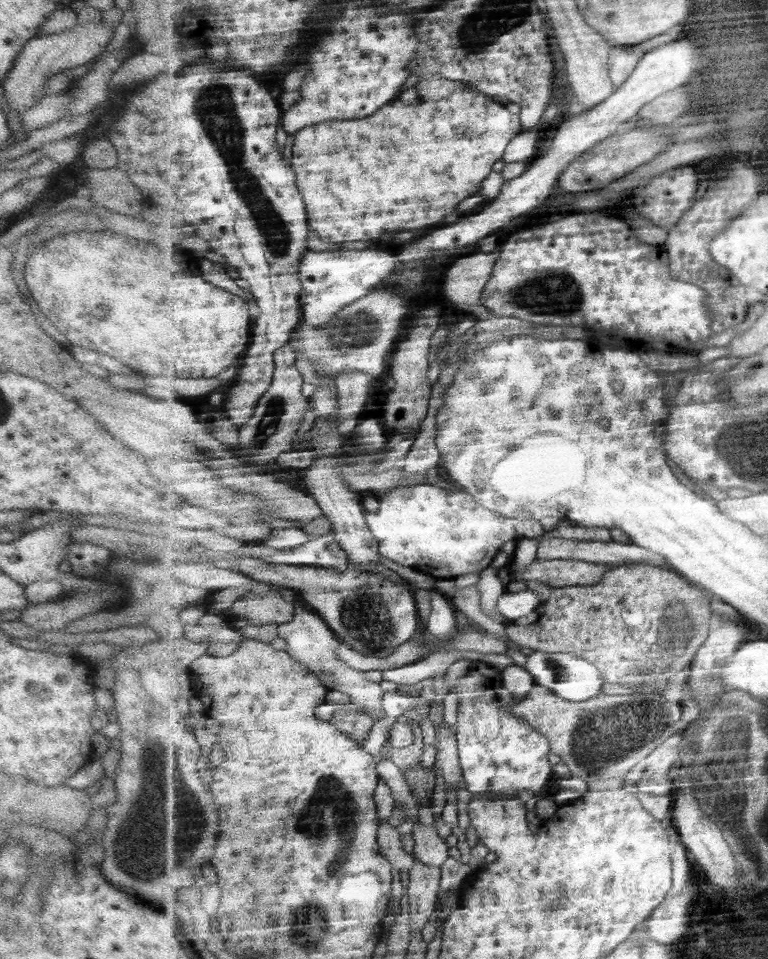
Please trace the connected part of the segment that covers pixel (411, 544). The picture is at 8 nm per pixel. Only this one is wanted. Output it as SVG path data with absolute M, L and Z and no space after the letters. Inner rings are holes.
M424 483L415 484L415 486L407 486L407 488L395 488L387 494L379 496L379 509L377 510L377 512L366 511L366 521L368 522L369 528L371 529L371 533L373 533L375 539L377 540L377 543L379 543L380 554L383 557L397 562L398 564L418 569L427 575L435 577L436 579L454 579L456 576L461 576L461 574L471 574L471 572L480 574L487 567L489 567L489 564L491 564L493 560L495 560L495 556L497 556L497 554L501 552L501 546L503 546L505 542L509 542L509 540L517 542L517 540L525 538L536 539L537 537L541 536L541 534L545 534L545 530L543 530L543 526L541 526L541 522L539 522L538 520L509 518L503 515L499 515L493 510L481 506L480 501L478 501L468 492L453 492L453 494L447 494L446 492L447 490L443 490L443 488L438 488L436 485Z

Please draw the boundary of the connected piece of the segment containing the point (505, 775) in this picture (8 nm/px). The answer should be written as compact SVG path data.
M473 662L467 675L455 680L451 691L457 694L457 740L466 788L473 795L490 792L494 799L537 795L553 774L549 762L549 739L517 718L506 708L518 703L505 689L501 669L483 662Z

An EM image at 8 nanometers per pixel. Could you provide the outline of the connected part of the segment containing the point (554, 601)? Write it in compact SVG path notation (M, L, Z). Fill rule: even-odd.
M655 565L616 566L605 574L604 582L599 584L555 589L557 592L549 595L551 600L538 605L533 614L505 626L505 633L511 642L533 651L568 652L585 658L601 668L602 679L611 682L611 686L623 686L637 694L659 694L659 690L663 690L671 680L677 680L677 674L689 666L689 660L699 648L703 648L710 635L709 624L714 611L707 606L706 591L691 584L675 570ZM565 596L569 596L570 602L559 606L559 598Z

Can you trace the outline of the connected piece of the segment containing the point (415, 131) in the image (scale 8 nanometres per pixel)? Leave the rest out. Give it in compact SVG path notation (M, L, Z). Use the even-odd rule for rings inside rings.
M477 88L474 91L457 91L450 93L449 98L441 98L439 102L427 101L418 98L417 106L405 105L399 98L393 103L386 104L379 108L377 112L371 116L362 119L353 120L324 120L323 122L309 125L302 128L294 135L293 157L291 159L291 167L297 173L299 178L299 188L301 194L305 196L305 204L309 208L309 224L319 239L333 246L333 242L355 242L355 240L371 240L381 236L387 230L417 230L417 228L425 228L425 226L433 226L437 222L441 222L445 218L445 214L453 212L457 204L461 204L463 200L478 193L481 182L483 182L492 172L493 164L499 162L509 146L509 142L519 136L523 132L523 122L518 115L511 114L501 103L491 101L487 94L480 92ZM329 152L337 152L339 156L345 158L337 158L333 164L333 156Z

